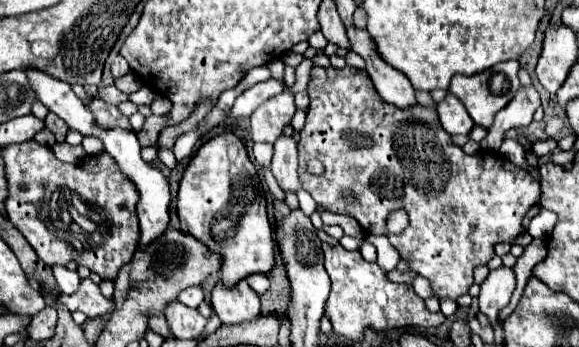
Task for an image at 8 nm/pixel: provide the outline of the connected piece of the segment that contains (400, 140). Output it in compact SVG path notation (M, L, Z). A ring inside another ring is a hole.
M314 64L308 82L308 96L310 108L298 142L298 172L304 190L310 192L316 204L324 210L356 218L366 234L388 236L400 256L410 260L410 270L430 280L436 298L456 300L466 294L474 284L474 268L486 264L494 256L494 246L498 242L514 242L514 238L524 232L522 218L540 200L538 180L496 152L482 150L472 156L464 154L462 148L452 142L450 134L444 132L434 106L414 104L408 108L396 108L376 94L376 88L364 70L352 66L338 70ZM312 158L324 162L326 172L322 176L306 172L306 162ZM342 190L356 192L358 202L346 202L340 196ZM394 210L406 210L410 220L400 234L390 234L386 228L386 220Z

